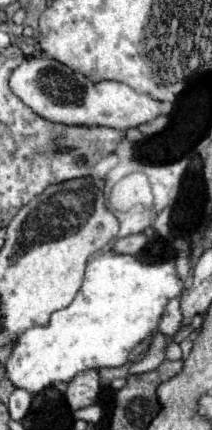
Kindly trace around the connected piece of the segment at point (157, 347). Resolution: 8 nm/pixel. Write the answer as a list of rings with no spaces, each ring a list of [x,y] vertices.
[[[158,332],[158,334],[156,334],[156,338],[154,338],[154,342],[152,342],[152,346],[150,346],[150,350],[146,352],[146,356],[144,356],[142,360],[138,360],[138,362],[130,364],[128,372],[130,372],[130,374],[142,374],[142,372],[156,370],[156,368],[162,364],[162,360],[166,358],[166,356],[164,356],[166,344],[168,344],[166,336]]]

